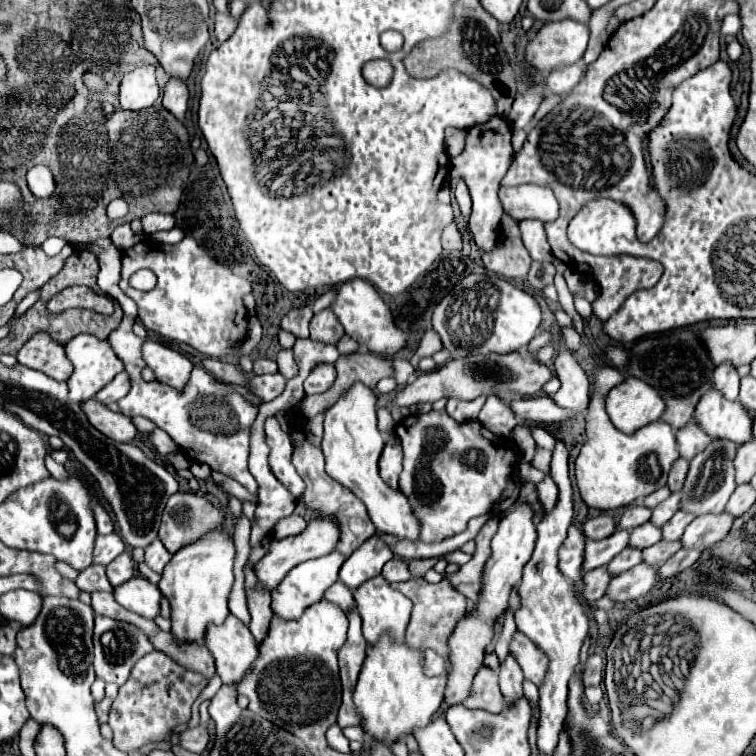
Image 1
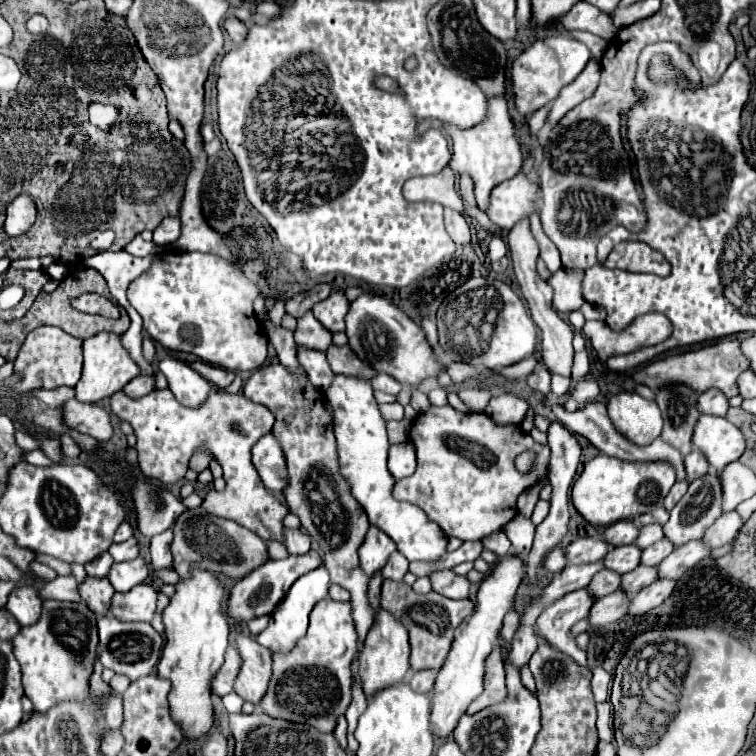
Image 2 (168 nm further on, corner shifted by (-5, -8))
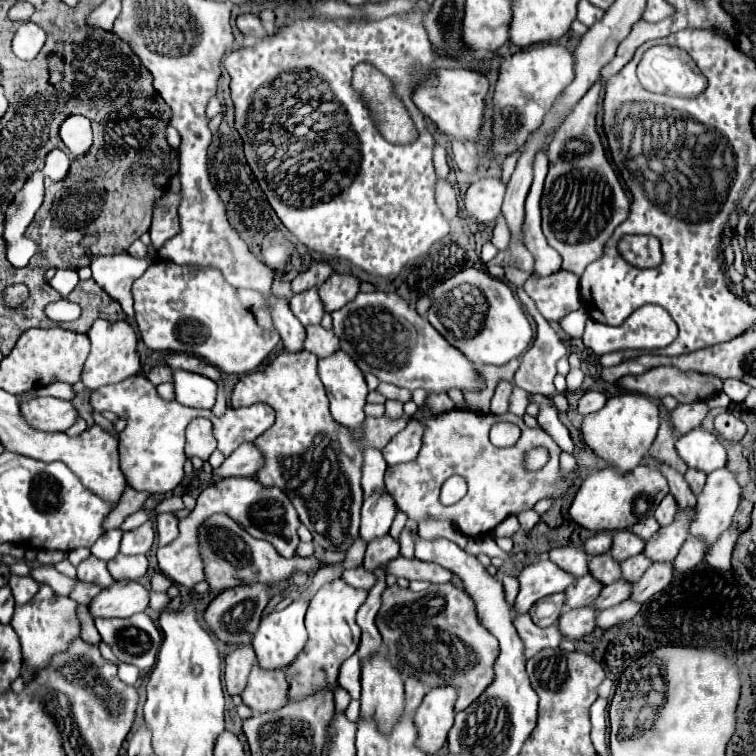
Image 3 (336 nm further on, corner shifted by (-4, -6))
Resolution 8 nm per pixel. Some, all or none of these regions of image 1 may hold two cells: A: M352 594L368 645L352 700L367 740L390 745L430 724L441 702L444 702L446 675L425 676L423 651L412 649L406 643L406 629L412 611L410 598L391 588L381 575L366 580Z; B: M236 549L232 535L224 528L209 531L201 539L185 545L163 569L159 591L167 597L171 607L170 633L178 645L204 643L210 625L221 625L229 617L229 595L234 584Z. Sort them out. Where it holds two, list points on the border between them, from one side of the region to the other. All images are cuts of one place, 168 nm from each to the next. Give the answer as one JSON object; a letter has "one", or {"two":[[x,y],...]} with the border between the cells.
{"A":{"two":[[405,643],[399,644],[385,633],[375,643],[368,645]]},"B":"one"}

